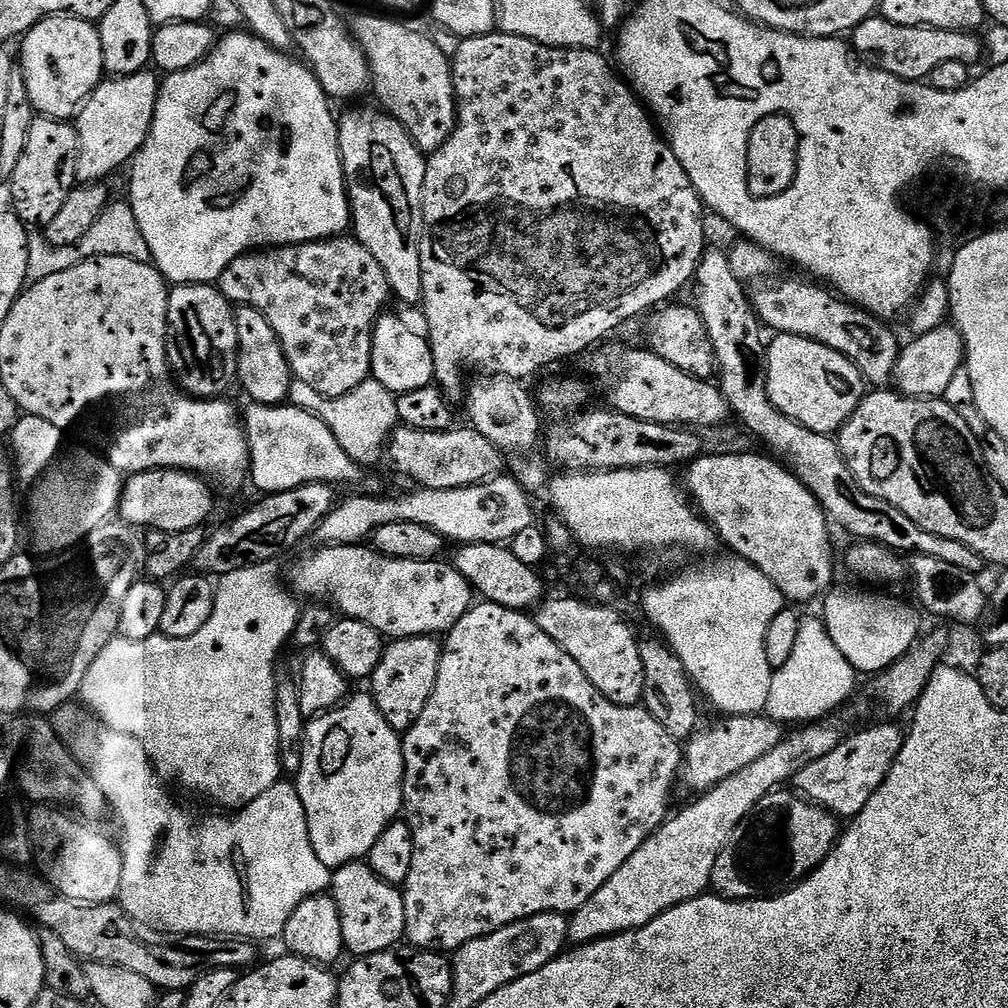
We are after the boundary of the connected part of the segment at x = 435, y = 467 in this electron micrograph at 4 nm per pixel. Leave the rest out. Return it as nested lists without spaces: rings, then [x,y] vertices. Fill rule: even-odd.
[[[453,426],[446,432],[423,432],[414,428],[397,427],[392,433],[392,439],[386,445],[386,456],[392,464],[404,476],[409,476],[413,480],[413,485],[420,488],[433,488],[434,490],[454,490],[462,486],[474,486],[483,480],[490,480],[494,476],[501,475],[506,468],[506,457],[500,452],[490,438],[484,438],[478,434],[471,426],[459,428]]]

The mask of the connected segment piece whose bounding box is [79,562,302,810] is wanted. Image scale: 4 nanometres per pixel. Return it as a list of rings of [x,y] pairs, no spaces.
[[[276,562],[251,564],[249,568],[234,570],[230,574],[219,577],[218,583],[215,585],[216,597],[214,598],[214,610],[210,614],[210,622],[206,622],[206,626],[202,626],[202,630],[198,630],[198,634],[194,634],[190,638],[170,638],[163,634],[157,634],[145,640],[123,638],[111,640],[106,646],[106,650],[102,650],[102,654],[98,654],[98,658],[94,658],[90,670],[86,670],[86,678],[79,690],[79,695],[84,696],[83,707],[87,708],[93,716],[99,716],[102,723],[114,730],[122,730],[122,734],[130,734],[130,738],[138,738],[138,742],[142,742],[142,746],[146,746],[146,754],[161,777],[167,778],[169,781],[171,781],[170,779],[177,780],[182,787],[189,788],[190,791],[197,792],[200,796],[209,796],[214,803],[221,804],[224,807],[221,809],[224,810],[239,810],[245,804],[254,802],[254,798],[266,794],[266,790],[270,790],[270,786],[277,784],[282,776],[282,753],[278,738],[278,718],[276,717],[276,686],[278,683],[276,659],[279,658],[284,643],[287,640],[289,643],[295,637],[302,604],[299,604],[301,601],[286,587],[285,581],[282,579],[282,570],[280,574],[280,566]]]

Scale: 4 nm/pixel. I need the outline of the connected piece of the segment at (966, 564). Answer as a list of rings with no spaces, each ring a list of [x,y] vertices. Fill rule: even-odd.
[[[709,247],[705,251],[704,256],[700,259],[700,265],[696,267],[695,288],[694,307],[696,313],[702,318],[702,322],[706,322],[706,334],[710,334],[710,342],[718,369],[718,387],[726,398],[729,413],[735,419],[736,416],[740,419],[738,424],[743,431],[755,439],[757,436],[769,448],[765,448],[769,453],[775,454],[785,465],[794,469],[794,475],[812,491],[816,501],[824,508],[825,516],[835,527],[837,524],[838,527],[845,528],[850,535],[856,536],[852,538],[857,541],[882,544],[897,554],[908,552],[907,554],[912,556],[930,554],[930,558],[942,558],[942,562],[950,562],[950,566],[963,572],[980,574],[980,571],[986,568],[986,561],[978,554],[974,554],[974,550],[970,550],[970,546],[962,546],[962,542],[954,542],[954,538],[942,538],[938,534],[930,534],[926,530],[922,530],[922,526],[910,522],[910,518],[906,518],[906,514],[902,514],[902,510],[890,506],[890,502],[866,494],[866,490],[862,490],[858,486],[854,474],[850,474],[844,461],[844,455],[840,452],[840,445],[832,436],[823,436],[814,430],[806,430],[806,426],[802,426],[796,420],[786,418],[786,414],[782,414],[782,410],[778,410],[778,406],[774,406],[774,402],[770,402],[765,360],[766,340],[760,337],[762,325],[756,316],[756,311],[752,308],[749,293],[747,291],[744,293],[745,285],[736,277],[734,270],[730,270],[728,252],[725,249]]]

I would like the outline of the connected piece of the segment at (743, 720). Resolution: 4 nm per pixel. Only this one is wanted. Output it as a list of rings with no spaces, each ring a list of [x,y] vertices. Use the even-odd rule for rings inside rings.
[[[757,714],[754,716],[733,716],[721,719],[721,724],[712,724],[701,727],[682,748],[682,784],[692,791],[692,794],[703,794],[722,783],[730,774],[738,774],[742,766],[750,766],[750,762],[758,762],[762,754],[774,750],[784,739],[786,732],[781,725],[777,724],[767,714]],[[716,736],[720,736],[721,752],[720,761],[715,764],[708,760],[708,751],[712,748]]]

